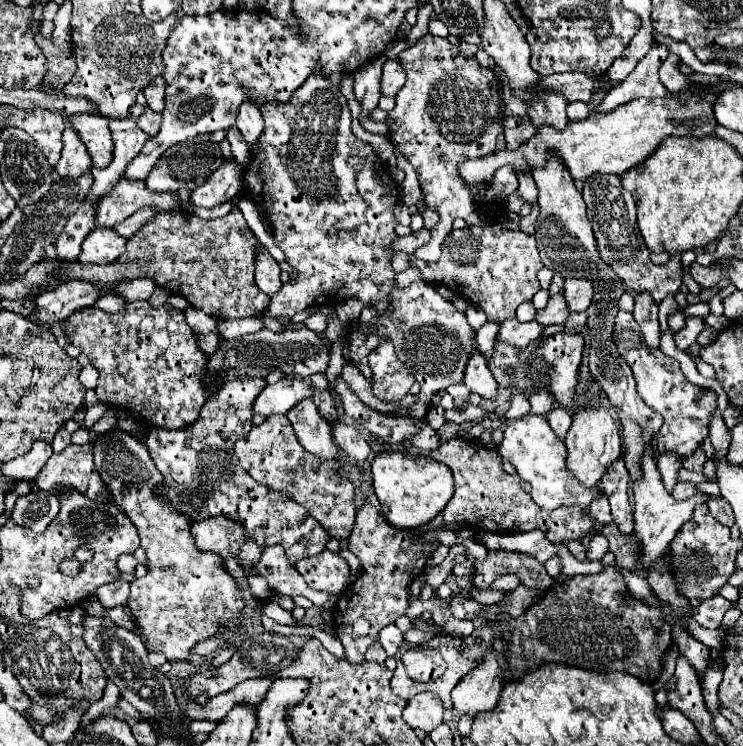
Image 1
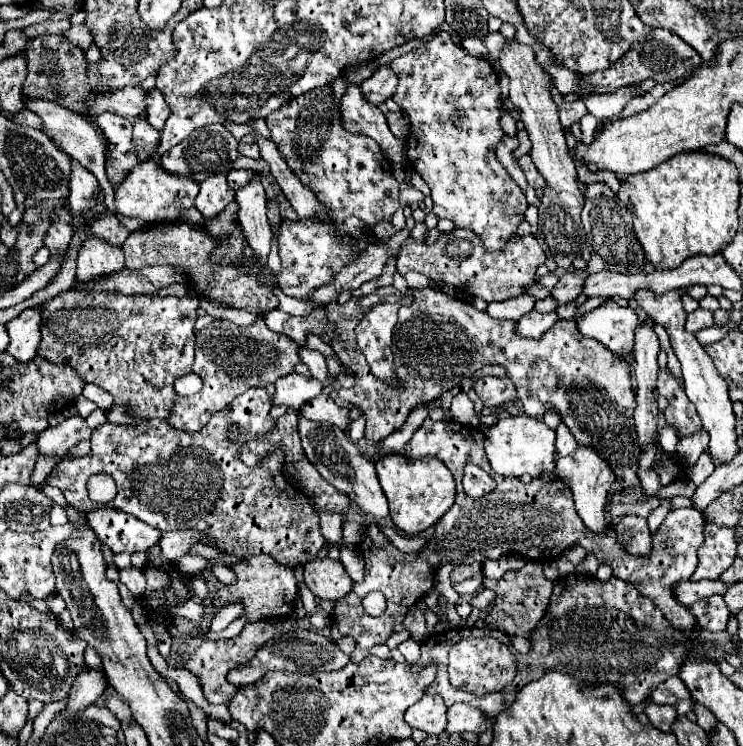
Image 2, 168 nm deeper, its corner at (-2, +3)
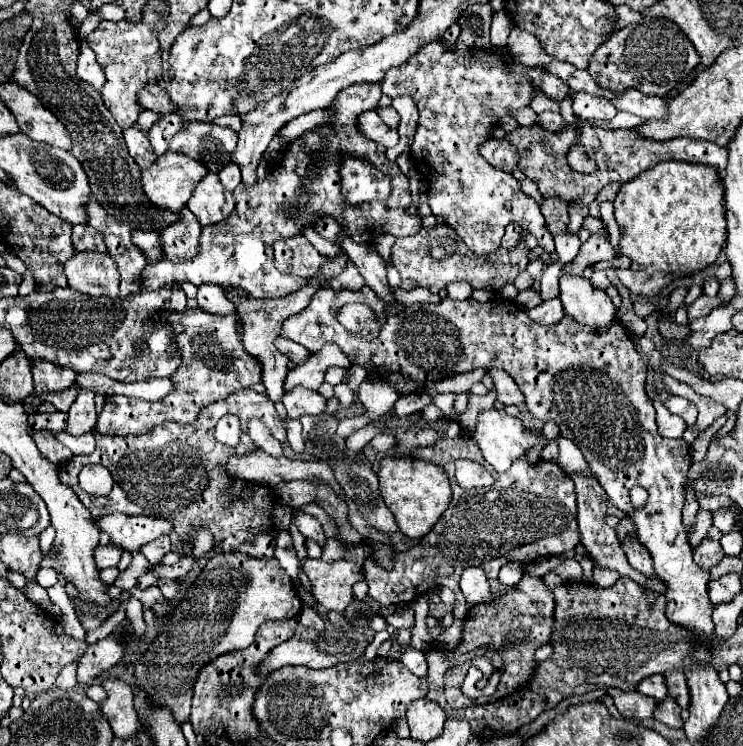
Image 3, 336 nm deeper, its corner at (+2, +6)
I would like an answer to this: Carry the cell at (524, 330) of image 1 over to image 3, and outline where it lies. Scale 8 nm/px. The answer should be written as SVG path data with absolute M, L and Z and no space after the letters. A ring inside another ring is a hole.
M554 298L554 300L542 302L542 304L536 306L536 308L530 308L530 310L528 310L528 316L530 316L536 324L550 326L550 324L558 324L558 322L564 318L564 308L562 308L560 298Z

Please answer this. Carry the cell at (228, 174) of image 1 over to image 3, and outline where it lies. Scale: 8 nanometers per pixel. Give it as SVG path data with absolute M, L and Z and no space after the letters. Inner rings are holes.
M210 172L198 182L186 208L198 218L202 226L210 226L226 220L232 214L234 196L222 186L220 178Z

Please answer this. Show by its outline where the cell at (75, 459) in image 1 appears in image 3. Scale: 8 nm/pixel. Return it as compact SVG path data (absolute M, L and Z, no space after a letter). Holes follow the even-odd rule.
M246 388L202 408L194 424L160 424L142 436L102 436L96 432L96 450L90 456L74 456L60 464L58 474L64 484L74 488L82 504L90 510L92 520L110 512L158 516L174 524L174 532L180 540L194 538L200 526L208 526L214 534L218 552L244 552L254 558L272 560L276 548L272 536L272 508L276 496L272 494L272 488L230 478L224 468L234 452L244 454L258 448L246 434L246 424L254 416L270 428L276 440L286 440L286 428L282 426L272 400ZM222 414L236 414L240 418L242 434L236 448L220 444L214 438L214 428ZM86 464L102 464L110 470L114 478L110 496L90 496L78 486L78 474ZM252 530L260 530L260 534L252 534Z

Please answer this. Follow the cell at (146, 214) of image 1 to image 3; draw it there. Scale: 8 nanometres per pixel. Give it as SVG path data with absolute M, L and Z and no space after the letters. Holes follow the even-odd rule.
M78 224L72 228L72 242L78 252L84 252L84 250L106 252L106 244L102 242L100 232L90 228L88 224Z

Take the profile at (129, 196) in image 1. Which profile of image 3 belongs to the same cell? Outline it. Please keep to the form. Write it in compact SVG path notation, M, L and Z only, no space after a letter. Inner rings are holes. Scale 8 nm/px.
M166 152L150 168L142 170L142 184L144 184L146 196L152 200L152 204L166 208L166 210L172 210L172 212L180 212L186 206L186 202L190 200L196 184L206 174L208 174L208 168L202 162L198 162L190 156L176 154L176 152Z

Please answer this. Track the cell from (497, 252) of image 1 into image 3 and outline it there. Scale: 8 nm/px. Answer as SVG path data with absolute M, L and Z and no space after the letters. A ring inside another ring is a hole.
M436 224L432 228L420 228L418 234L410 238L398 238L392 246L392 266L400 272L402 280L414 280L416 286L428 288L432 294L456 280L464 280L472 288L486 288L498 292L502 286L514 282L514 278L526 270L528 248L522 240L512 250L498 248L498 252L480 258L474 256L474 252L470 252L466 244L462 244L462 238L454 234L448 224Z

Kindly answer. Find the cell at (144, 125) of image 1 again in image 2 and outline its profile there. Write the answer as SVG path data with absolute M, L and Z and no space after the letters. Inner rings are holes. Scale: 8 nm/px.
M144 117L134 119L134 145L138 151L138 159L146 161L160 141L160 131L154 131Z

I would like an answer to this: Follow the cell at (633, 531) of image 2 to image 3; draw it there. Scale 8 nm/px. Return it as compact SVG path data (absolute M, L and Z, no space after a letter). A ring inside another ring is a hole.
M636 536L634 538L626 538L622 542L622 548L624 548L624 552L626 552L628 562L630 562L632 568L636 568L638 572L642 572L648 578L654 578L656 576L654 574L654 568L652 568L652 558L650 558L648 550L638 542Z

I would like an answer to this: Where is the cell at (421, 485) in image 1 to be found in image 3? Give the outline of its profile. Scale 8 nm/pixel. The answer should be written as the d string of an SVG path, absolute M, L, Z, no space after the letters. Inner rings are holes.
M388 456L382 458L378 480L380 480L380 494L386 506L394 514L400 532L406 534L408 538L426 536L452 500L452 490L446 472L442 472L440 466L418 458L388 458Z

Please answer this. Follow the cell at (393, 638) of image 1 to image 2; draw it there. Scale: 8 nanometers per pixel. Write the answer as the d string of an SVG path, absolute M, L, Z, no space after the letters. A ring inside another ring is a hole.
M410 637L398 645L398 651L406 657L406 663L414 663L420 657L420 645Z

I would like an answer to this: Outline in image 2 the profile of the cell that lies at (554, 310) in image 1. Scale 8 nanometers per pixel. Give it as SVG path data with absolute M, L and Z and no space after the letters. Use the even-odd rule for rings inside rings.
M566 271L560 281L556 283L556 287L552 289L552 297L556 301L556 305L566 305L566 303L572 303L576 301L576 297L580 295L582 291L582 285L584 285L584 275L578 275L574 271Z

